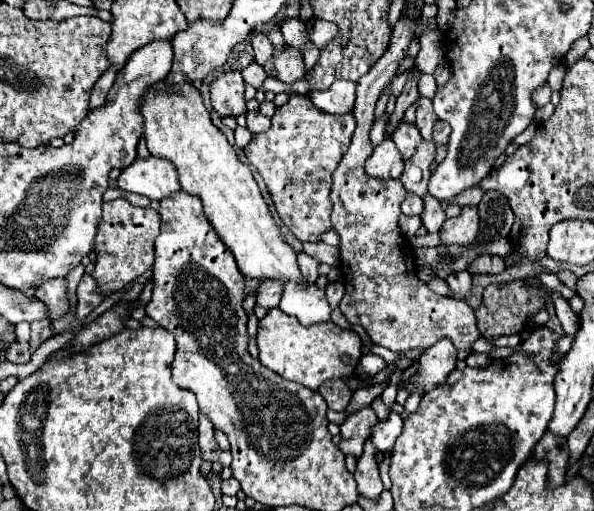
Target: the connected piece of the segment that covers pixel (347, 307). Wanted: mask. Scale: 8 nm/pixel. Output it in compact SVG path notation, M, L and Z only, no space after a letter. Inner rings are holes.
M399 19L393 29L385 55L371 67L357 83L357 99L353 115L357 129L351 145L343 155L339 167L333 171L331 189L331 225L341 237L341 281L345 295L341 299L341 311L349 323L361 325L375 345L387 347L393 353L427 351L441 339L451 339L457 351L471 353L473 343L481 337L475 321L475 311L465 303L451 297L433 293L425 281L417 279L413 267L413 249L399 231L397 219L401 215L399 205L405 199L405 187L399 179L375 179L363 169L367 155L373 151L369 143L369 129L373 125L373 109L383 93L385 85L395 77L399 63L405 59L411 41L411 23Z

